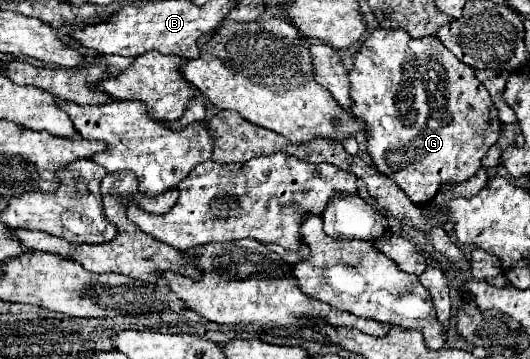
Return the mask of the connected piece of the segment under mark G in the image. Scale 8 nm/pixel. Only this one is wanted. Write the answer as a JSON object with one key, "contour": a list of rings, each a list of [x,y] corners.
{"contour":[[[376,28],[360,46],[360,52],[354,58],[354,68],[350,70],[350,98],[352,98],[352,116],[364,122],[364,132],[366,132],[366,152],[370,154],[374,166],[388,178],[392,178],[400,188],[410,198],[412,203],[416,205],[425,205],[433,197],[436,192],[444,186],[444,184],[460,184],[464,180],[468,180],[470,176],[474,176],[480,170],[480,160],[482,156],[488,152],[488,148],[492,144],[496,144],[502,124],[498,120],[498,112],[488,96],[488,90],[484,88],[484,84],[480,84],[480,80],[474,76],[474,70],[456,60],[456,56],[452,56],[452,52],[436,38],[436,36],[424,36],[424,38],[410,38],[404,30],[384,30],[384,28]]]}

